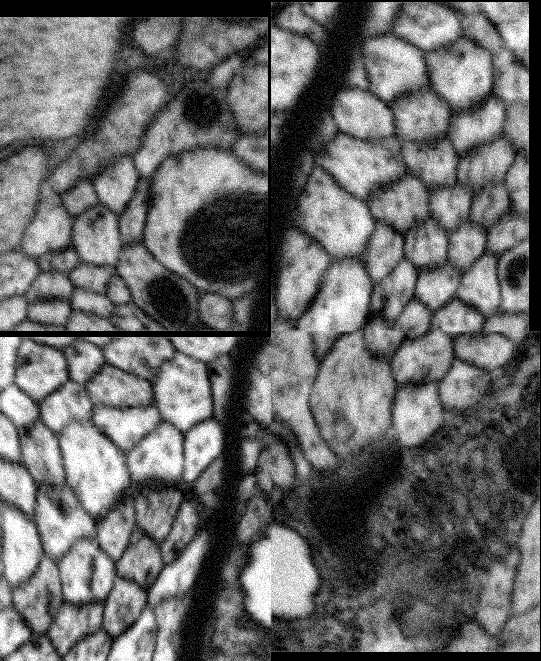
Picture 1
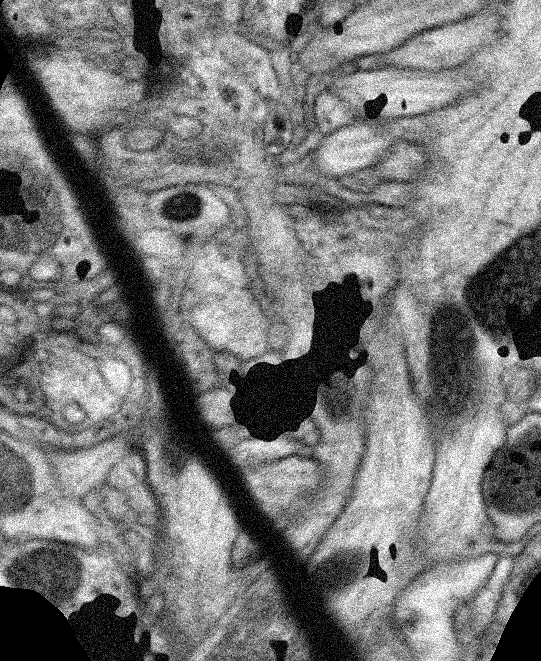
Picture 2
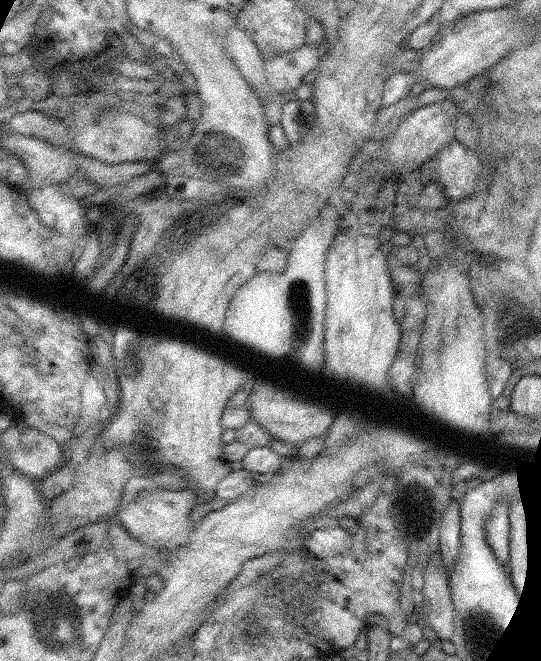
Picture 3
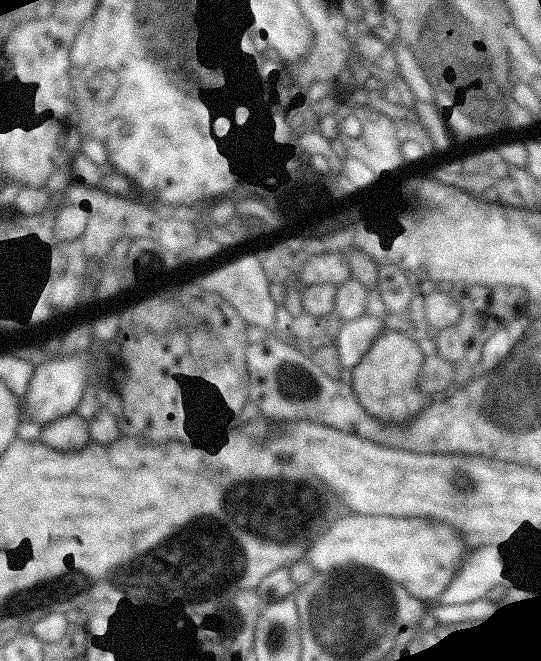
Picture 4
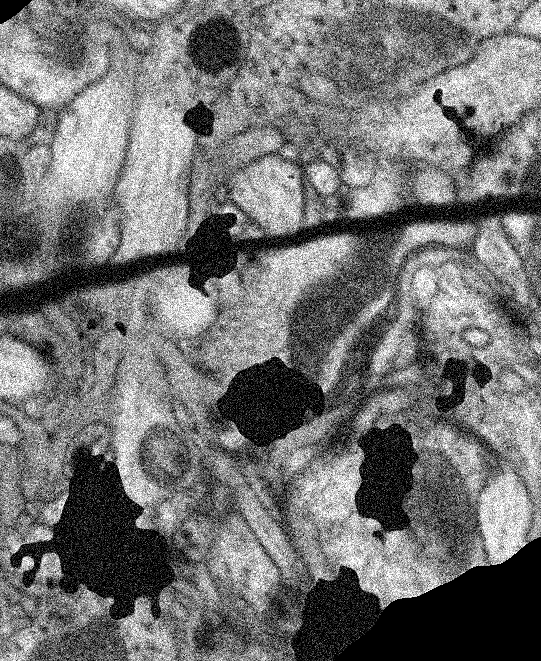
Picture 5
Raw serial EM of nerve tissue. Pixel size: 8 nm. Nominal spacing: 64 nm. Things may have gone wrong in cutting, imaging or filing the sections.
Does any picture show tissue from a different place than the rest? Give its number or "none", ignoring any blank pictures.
1

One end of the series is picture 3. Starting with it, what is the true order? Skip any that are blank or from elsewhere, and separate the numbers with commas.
3, 5, 2, 4

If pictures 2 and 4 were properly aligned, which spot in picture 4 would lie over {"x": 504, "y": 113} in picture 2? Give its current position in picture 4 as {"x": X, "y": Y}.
{"x": 9, "y": 506}

